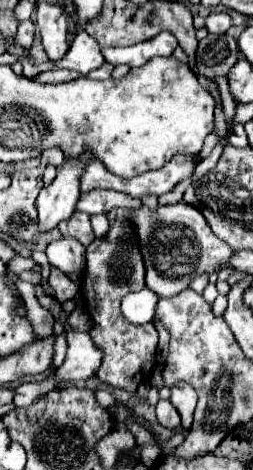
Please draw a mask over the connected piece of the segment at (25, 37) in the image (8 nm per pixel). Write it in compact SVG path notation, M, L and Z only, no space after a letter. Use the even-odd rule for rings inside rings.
M27 20L27 22L23 22L23 24L19 24L19 30L17 30L17 44L21 44L21 46L31 46L33 44L33 24Z

